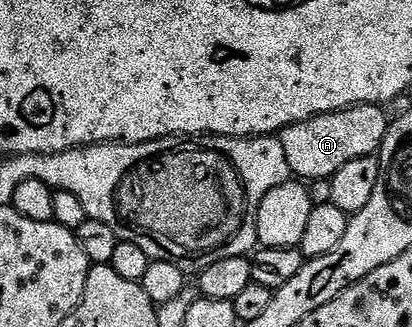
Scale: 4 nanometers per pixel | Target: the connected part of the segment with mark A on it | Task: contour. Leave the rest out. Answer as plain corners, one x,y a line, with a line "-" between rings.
355,105
351,109
317,115
313,119
285,127
278,138
281,147
285,147
285,159
289,159
292,174
307,183
326,181
337,171
341,171
345,163
376,156
382,149
387,134
387,111
377,105

